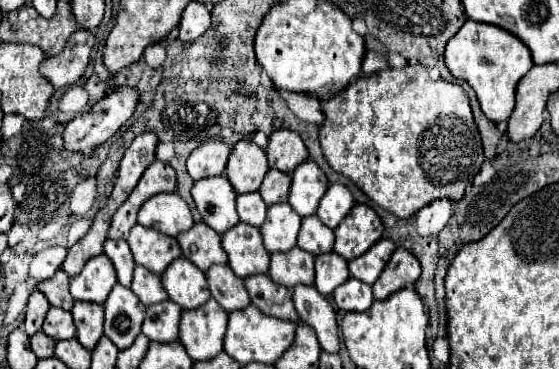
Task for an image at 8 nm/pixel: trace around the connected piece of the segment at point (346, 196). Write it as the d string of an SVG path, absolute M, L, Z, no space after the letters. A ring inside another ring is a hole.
M331 184L319 202L317 216L321 218L323 224L327 224L331 230L339 226L339 222L349 214L353 208L353 196L347 186L343 184Z

